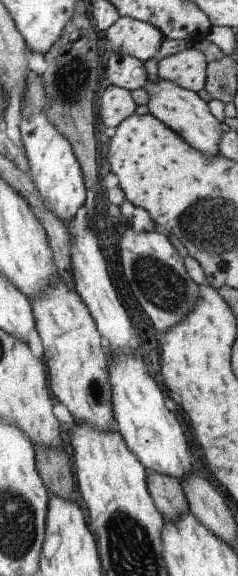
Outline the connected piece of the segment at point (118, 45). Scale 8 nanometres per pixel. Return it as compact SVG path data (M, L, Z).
M120 17L104 36L109 39L113 51L122 56L131 56L143 63L159 56L165 40L159 28L149 22L130 17Z

